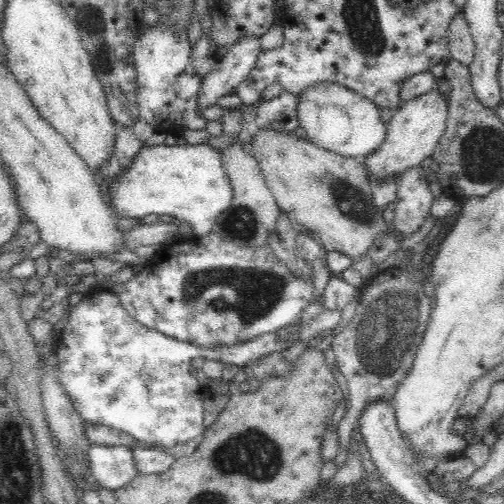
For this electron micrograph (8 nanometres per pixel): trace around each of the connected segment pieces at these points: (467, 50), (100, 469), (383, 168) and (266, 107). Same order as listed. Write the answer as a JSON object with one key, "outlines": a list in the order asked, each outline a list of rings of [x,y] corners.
{"outlines":[[[[462,9],[457,10],[450,24],[448,27],[450,57],[469,68],[475,55],[475,46]]],[[[90,444],[84,453],[92,479],[101,487],[115,491],[137,475],[130,447]]],[[[434,84],[428,92],[402,103],[386,123],[386,138],[372,154],[364,158],[370,179],[394,177],[402,171],[412,169],[416,164],[431,156],[434,148],[444,136],[447,125],[448,96]]],[[[282,90],[279,96],[257,106],[252,130],[276,129],[280,133],[292,133],[299,126],[298,96]]]]}

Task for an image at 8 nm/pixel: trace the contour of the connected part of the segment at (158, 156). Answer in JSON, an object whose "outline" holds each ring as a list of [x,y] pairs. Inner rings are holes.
{"outline":[[[206,143],[183,146],[163,144],[147,145],[136,152],[132,164],[126,170],[120,170],[109,183],[107,193],[110,205],[115,212],[124,218],[144,218],[148,214],[168,214],[175,219],[187,223],[191,227],[192,238],[200,238],[213,230],[216,216],[224,212],[232,202],[232,185],[228,175],[224,175],[224,167],[220,163],[220,152],[216,152]]]}

